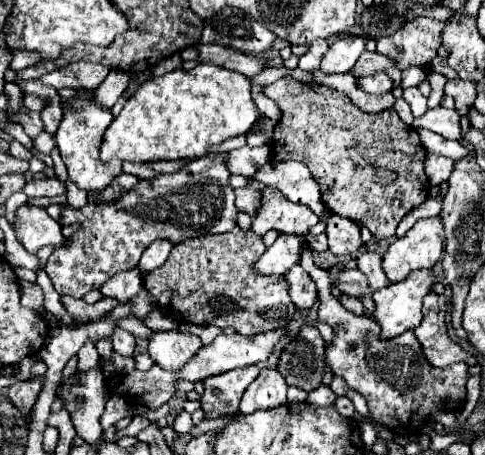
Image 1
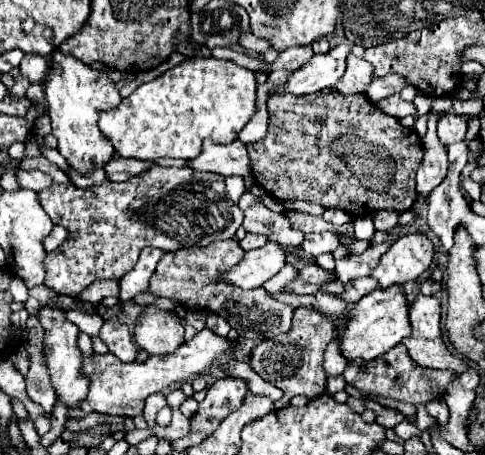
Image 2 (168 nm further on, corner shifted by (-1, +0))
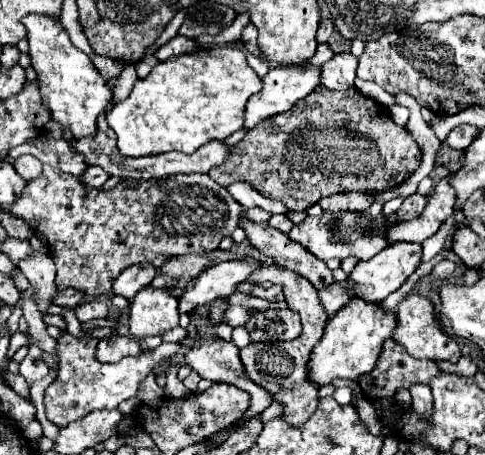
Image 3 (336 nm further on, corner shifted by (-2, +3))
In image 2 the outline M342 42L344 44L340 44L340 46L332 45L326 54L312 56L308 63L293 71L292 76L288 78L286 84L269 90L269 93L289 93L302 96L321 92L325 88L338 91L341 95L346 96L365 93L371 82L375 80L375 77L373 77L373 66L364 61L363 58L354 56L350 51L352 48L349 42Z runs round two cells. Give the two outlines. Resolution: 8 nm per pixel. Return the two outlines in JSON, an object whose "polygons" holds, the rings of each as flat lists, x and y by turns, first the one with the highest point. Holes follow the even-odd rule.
{"polygons":[[[342,41,340,46,332,45,326,54,312,56,308,63,293,71,284,85,277,86,269,93,289,93,296,96,312,95,325,88,332,90,337,80,343,76,347,56,352,48,349,42]],[[351,53,347,56,347,65,345,65,343,76,333,85,332,90,346,96,365,93,374,80,373,66,364,61,363,58]]]}

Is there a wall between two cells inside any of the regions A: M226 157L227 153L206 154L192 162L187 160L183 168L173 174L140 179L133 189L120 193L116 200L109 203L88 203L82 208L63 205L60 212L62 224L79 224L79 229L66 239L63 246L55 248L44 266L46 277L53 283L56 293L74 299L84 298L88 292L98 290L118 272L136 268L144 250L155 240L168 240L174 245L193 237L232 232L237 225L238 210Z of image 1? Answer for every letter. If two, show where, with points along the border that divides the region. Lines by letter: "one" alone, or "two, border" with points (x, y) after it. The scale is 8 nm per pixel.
A: one

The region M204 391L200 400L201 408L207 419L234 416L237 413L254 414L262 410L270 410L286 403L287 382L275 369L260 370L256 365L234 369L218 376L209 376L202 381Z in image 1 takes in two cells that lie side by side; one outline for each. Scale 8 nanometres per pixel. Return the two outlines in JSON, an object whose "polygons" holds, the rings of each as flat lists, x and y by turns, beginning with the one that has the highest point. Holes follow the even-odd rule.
{"polygons":[[[256,365,234,369,202,381,204,391,200,400,207,419,234,416,238,413,243,392,260,372]],[[273,367,260,370,255,380,243,392,238,413,246,416,285,404,287,388,287,382]]]}

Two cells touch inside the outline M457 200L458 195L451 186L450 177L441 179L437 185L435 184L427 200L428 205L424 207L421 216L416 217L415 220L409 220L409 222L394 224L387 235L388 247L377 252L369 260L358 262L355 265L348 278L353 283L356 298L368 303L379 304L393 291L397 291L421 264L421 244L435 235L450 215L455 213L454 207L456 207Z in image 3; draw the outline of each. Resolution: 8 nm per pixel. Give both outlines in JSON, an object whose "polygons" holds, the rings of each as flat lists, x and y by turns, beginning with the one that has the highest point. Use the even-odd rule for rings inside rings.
{"polygons":[[[450,177,441,179,429,194,428,205,424,207,421,216,409,222,394,224,388,232,388,242,405,241,423,244,426,239,437,233,451,214,455,213,454,207,456,207,457,200,458,195,451,186]],[[397,241,396,243,389,243,388,247,377,252,369,260,358,262,348,276,353,283,356,298,368,303,381,303,393,291,397,291,406,279,416,271,421,264,421,255,420,243]]]}

